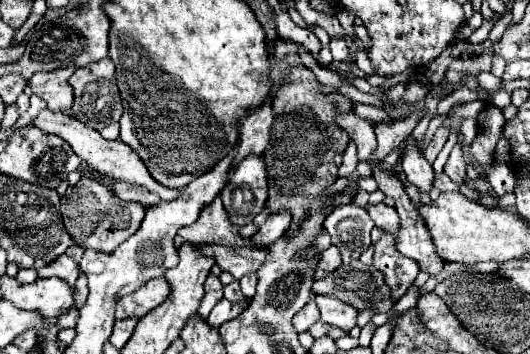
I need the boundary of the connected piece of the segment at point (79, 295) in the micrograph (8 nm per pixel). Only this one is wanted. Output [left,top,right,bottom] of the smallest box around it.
[74,271,89,308]

